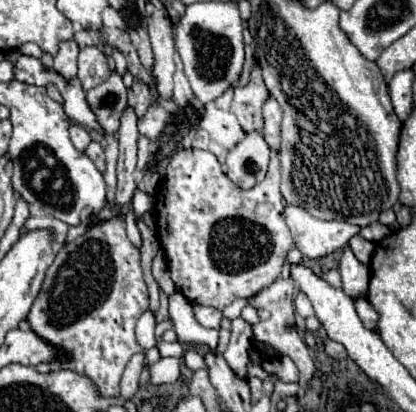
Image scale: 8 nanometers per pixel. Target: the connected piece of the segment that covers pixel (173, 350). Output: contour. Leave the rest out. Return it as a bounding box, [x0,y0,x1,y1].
[160,341,184,357]

